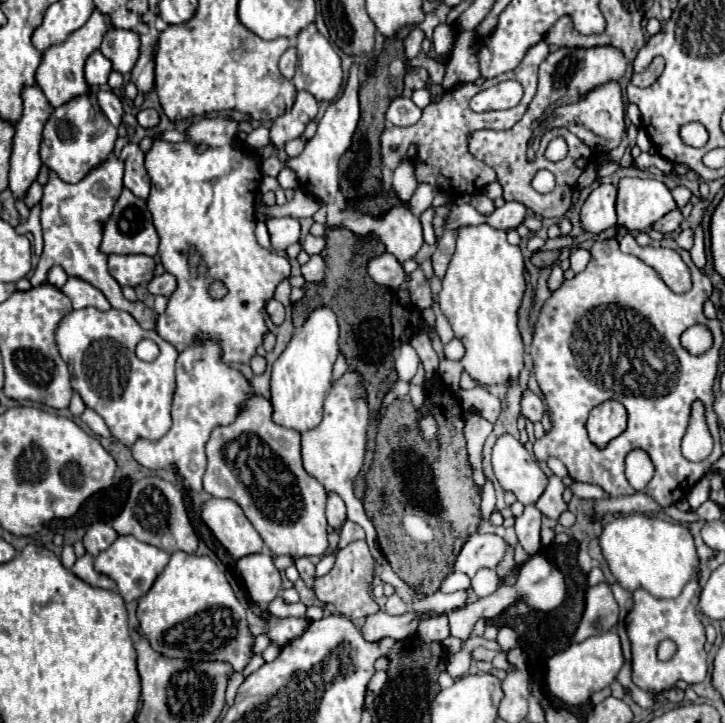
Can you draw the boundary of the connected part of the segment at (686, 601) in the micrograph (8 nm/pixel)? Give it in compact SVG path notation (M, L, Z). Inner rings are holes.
M694 576L684 586L682 594L674 600L658 600L642 588L634 592L634 606L626 614L624 624L626 624L630 644L632 644L632 682L638 688L642 688L646 692L662 692L666 688L672 688L678 680L684 680L688 684L698 684L706 678L708 654L704 650L704 644L706 644L704 626L696 612L698 596L700 596L698 576ZM666 638L674 640L676 654L670 660L660 662L658 644Z

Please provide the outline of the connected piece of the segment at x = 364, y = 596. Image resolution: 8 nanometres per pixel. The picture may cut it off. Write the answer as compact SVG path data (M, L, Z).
M358 540L358 542L352 542L338 552L334 568L326 576L322 576L314 582L314 594L320 602L332 604L338 610L338 614L342 614L350 620L366 618L366 616L376 614L380 610L376 600L370 594L372 576L374 576L374 558L370 556L366 540Z

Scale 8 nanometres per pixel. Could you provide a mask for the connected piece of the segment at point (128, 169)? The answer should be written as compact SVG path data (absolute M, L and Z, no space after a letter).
M126 144L120 158L124 160L124 186L138 198L148 198L150 178L144 168L144 152L138 144Z

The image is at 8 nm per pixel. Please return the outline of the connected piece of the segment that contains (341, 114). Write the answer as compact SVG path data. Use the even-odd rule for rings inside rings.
M352 64L348 82L344 86L344 92L340 94L338 100L334 100L328 106L328 110L324 112L322 120L318 122L318 130L316 130L314 138L310 138L304 144L302 154L296 156L296 158L288 158L286 162L278 160L278 156L266 158L262 162L264 174L276 178L282 168L292 168L296 172L296 176L298 176L300 186L304 188L304 192L308 192L308 194L338 194L338 160L348 150L348 146L352 142L352 134L354 134L354 130L358 126L358 118L360 118L359 73L359 67L356 64Z

